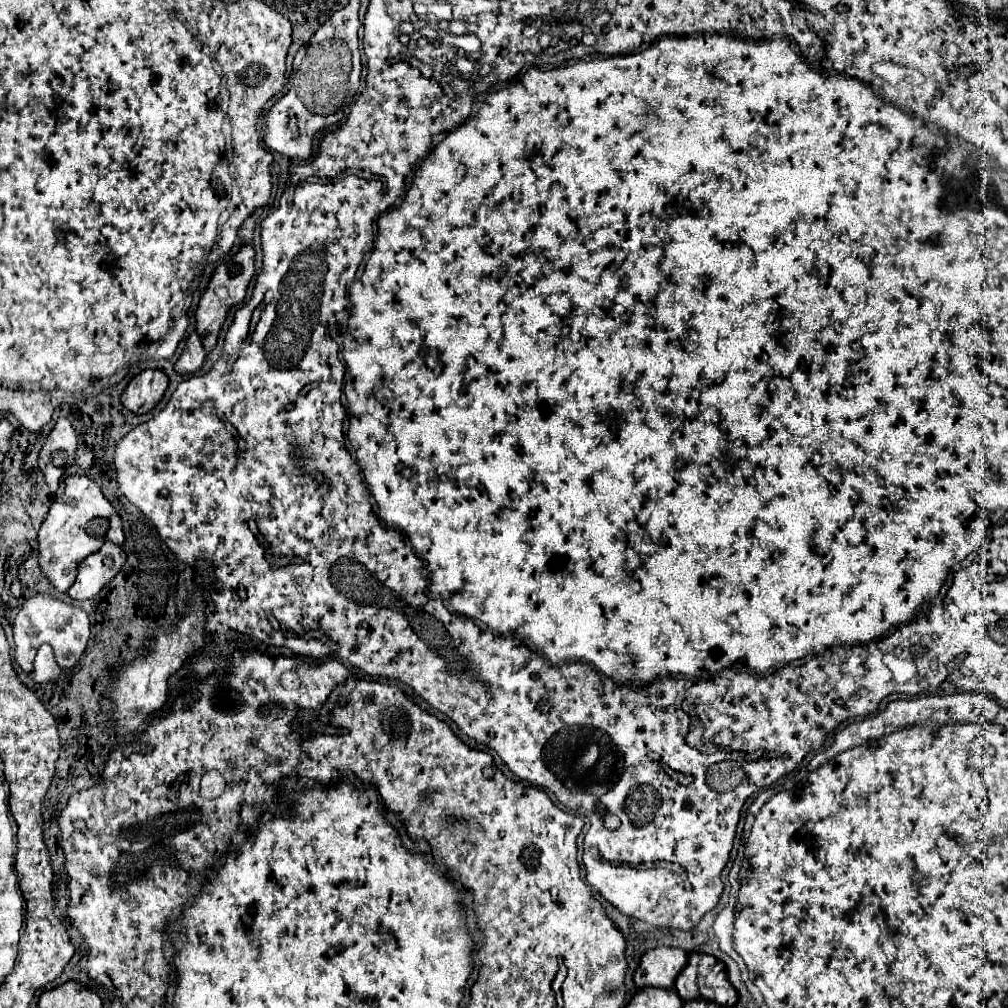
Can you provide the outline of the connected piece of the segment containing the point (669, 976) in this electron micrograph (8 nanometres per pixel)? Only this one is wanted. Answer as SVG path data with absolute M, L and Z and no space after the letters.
M655 947L641 957L641 963L635 971L637 989L661 987L671 989L675 977L687 965L687 951L675 947Z

